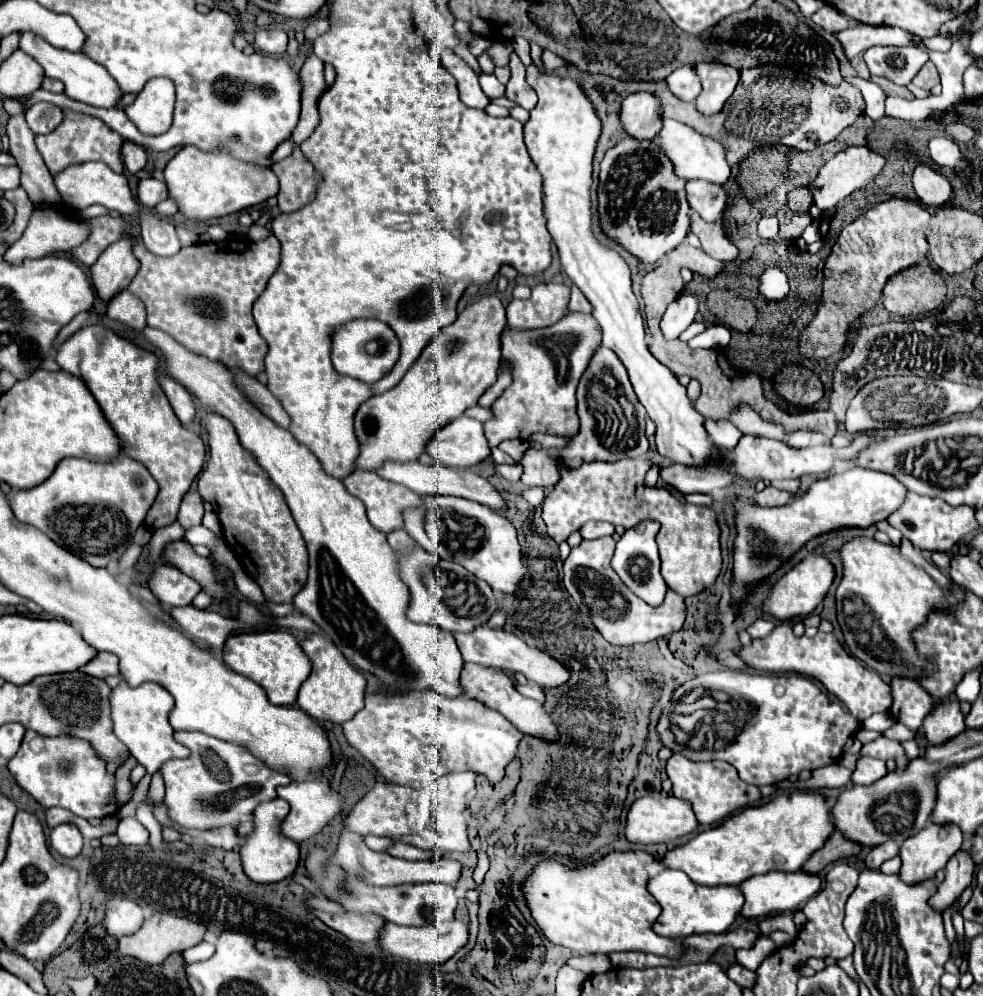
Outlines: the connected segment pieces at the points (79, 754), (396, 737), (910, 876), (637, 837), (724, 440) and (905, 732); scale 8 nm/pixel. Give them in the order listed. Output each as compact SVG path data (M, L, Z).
M27 731L21 749L9 761L9 771L43 807L63 807L83 819L101 819L105 815L115 815L121 809L121 803L115 797L115 773L107 773L105 765L107 763L91 749L89 741L71 735L43 737L35 731Z
M384 689L365 695L365 707L347 723L343 723L343 733L347 741L369 759L375 769L391 783L411 785L411 789L419 791L419 814L433 813L433 799L429 793L429 785L439 777L451 771L471 769L475 773L483 773L489 781L499 781L503 777L505 765L517 757L517 745L521 741L521 733L497 711L481 705L475 699L447 699L435 691L389 692Z
M931 821L901 845L901 879L907 883L933 879L947 865L949 857L959 851L963 839L957 825L935 825Z
M673 795L643 797L643 799L637 799L629 809L625 835L633 843L663 843L665 839L683 837L683 835L695 831L697 827L699 827L699 823L695 821L695 813L693 813L689 801L683 801Z
M705 419L705 429L707 429L707 435L709 435L709 441L713 445L719 445L719 447L725 447L725 449L733 449L741 437L739 429L735 429L729 421L715 421L715 419Z
M895 723L891 729L885 731L885 737L895 739L895 741L905 741L905 739L913 739L915 733L911 733L907 727L903 727L901 723Z

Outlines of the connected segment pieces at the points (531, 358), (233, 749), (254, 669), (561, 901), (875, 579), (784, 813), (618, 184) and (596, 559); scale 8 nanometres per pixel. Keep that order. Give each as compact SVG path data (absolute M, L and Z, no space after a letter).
M569 313L559 323L545 329L507 329L501 337L501 351L503 357L513 363L513 383L493 403L495 421L485 423L485 437L489 447L497 447L505 439L527 441L533 433L567 437L579 433L575 391L599 345L599 323L593 315L587 313Z
M175 731L175 741L185 745L191 755L179 761L167 761L159 773L165 781L165 805L171 821L183 829L215 829L223 825L237 825L241 817L251 815L253 809L277 797L279 785L289 785L291 777L275 771L251 755L249 749L219 741L217 737L199 731Z
M285 631L231 635L223 647L223 663L259 683L273 705L293 705L297 701L297 691L301 683L311 673L309 657L303 653L297 639Z
M627 851L627 853L609 853L607 857L595 861L593 865L585 865L575 871L561 863L555 863L555 861L541 863L523 885L527 905L533 913L533 919L537 923L539 931L555 945L563 945L577 953L641 951L641 953L653 953L659 957L667 957L673 961L681 959L685 955L685 945L681 939L659 937L657 933L653 933L653 925L661 913L661 905L647 891L649 875L647 875L645 867L651 861L653 861L653 857L645 851Z
M901 535L891 545L879 543L873 537L853 537L839 549L839 557L843 575L835 591L837 621L845 633L849 651L885 681L893 675L915 679L923 657L915 653L911 631L923 625L933 609L947 605L941 587L921 567L901 555Z
M781 793L765 805L745 807L721 825L701 831L685 845L671 849L663 857L663 863L671 869L685 871L699 885L741 885L745 879L771 869L801 869L833 831L831 805L823 793Z
M625 137L613 145L599 173L599 215L607 237L617 239L643 263L657 263L663 255L681 245L691 229L689 203L683 177L675 177L671 161L659 151L659 141L635 141Z
M601 537L587 541L583 539L577 547L571 549L569 557L563 563L565 573L565 587L573 597L577 607L589 609L589 617L597 631L611 643L611 645L633 645L633 643L647 643L657 637L671 635L681 629L685 621L685 603L683 597L675 591L667 591L663 605L651 607L643 599L635 597L617 573L611 569L611 553L615 549L615 541L611 537Z

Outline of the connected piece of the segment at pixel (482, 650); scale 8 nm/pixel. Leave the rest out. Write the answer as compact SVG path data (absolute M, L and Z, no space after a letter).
M479 625L479 629L473 629L471 633L453 633L453 637L455 637L457 647L459 647L465 661L523 673L527 679L535 681L541 687L557 687L569 679L567 665L563 665L561 661L549 657L547 653L543 653L539 649L529 647L527 643L523 643L519 637L515 637L511 631L507 631L503 627L493 629L489 625Z

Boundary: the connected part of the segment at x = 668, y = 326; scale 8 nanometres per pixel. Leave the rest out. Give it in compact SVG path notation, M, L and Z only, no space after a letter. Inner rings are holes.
M683 293L679 295L665 311L661 321L661 331L665 339L677 339L689 323L695 319L695 313L699 309L699 295L697 293Z

